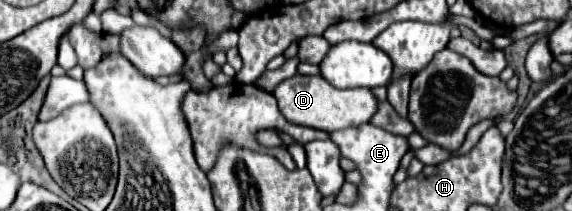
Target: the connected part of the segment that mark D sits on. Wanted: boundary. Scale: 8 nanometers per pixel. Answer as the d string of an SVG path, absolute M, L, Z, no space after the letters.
M296 74L296 76L280 82L272 94L276 96L280 112L284 114L284 118L288 118L288 122L312 126L312 128L324 130L324 132L362 126L362 124L370 122L370 118L376 114L376 108L378 108L378 100L372 94L372 90L368 90L368 88L340 90L336 86L330 86L330 82L324 80L322 76Z

